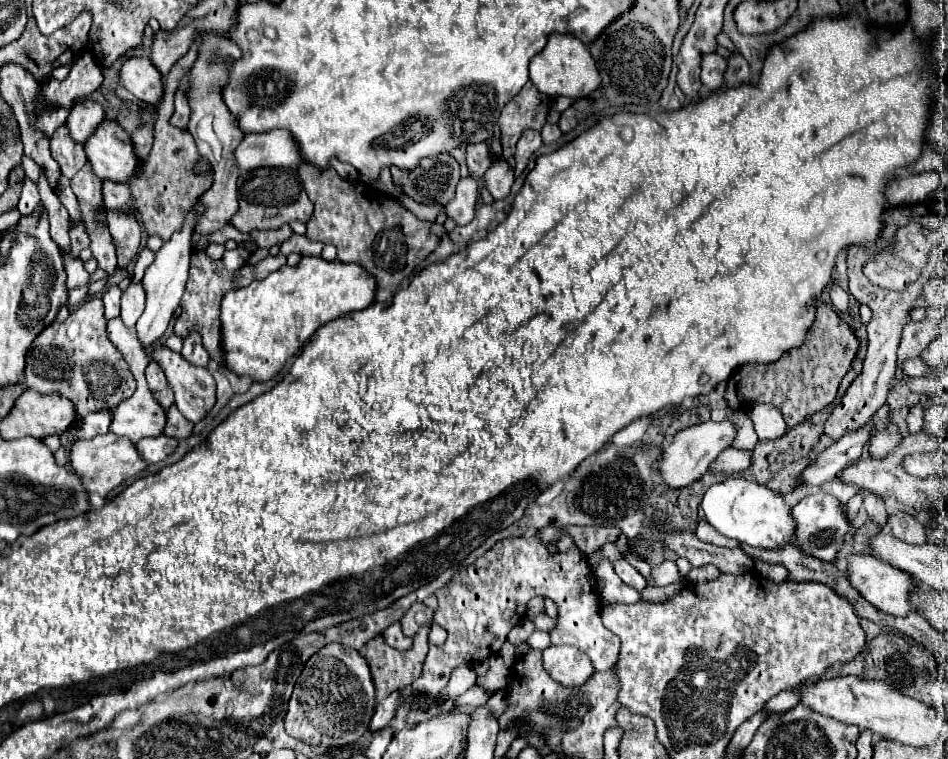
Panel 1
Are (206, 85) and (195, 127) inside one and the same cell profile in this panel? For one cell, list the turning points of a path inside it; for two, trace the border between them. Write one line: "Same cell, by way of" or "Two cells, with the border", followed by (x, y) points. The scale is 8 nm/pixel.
Same cell, by way of (193, 126)

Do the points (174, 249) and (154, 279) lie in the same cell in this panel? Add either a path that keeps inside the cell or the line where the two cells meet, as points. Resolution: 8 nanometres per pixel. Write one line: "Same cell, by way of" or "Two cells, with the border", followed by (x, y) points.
Same cell, by way of (166, 265)

